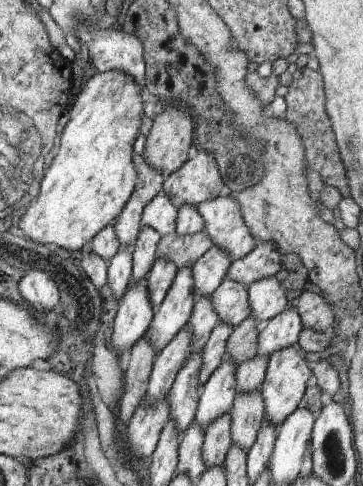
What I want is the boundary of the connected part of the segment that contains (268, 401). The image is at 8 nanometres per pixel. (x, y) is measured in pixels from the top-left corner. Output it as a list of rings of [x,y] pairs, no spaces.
[[[297,342],[292,347],[274,351],[269,357],[266,375],[261,385],[261,393],[265,405],[264,417],[272,425],[280,426],[284,419],[287,419],[293,411],[297,410],[298,403],[302,401],[306,381],[310,379],[310,369],[306,365],[304,355],[306,355],[306,351]]]

